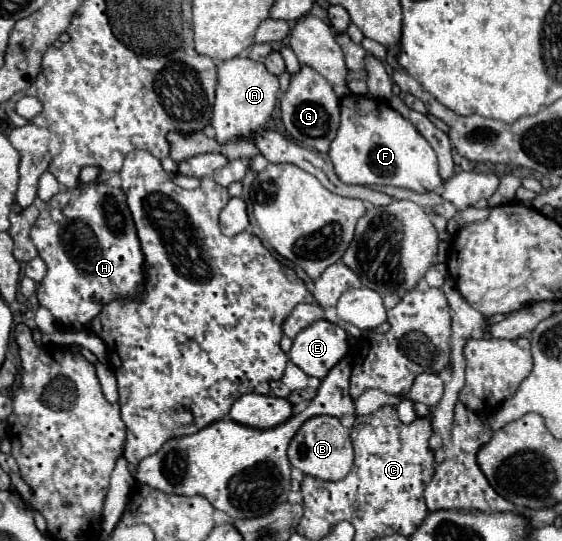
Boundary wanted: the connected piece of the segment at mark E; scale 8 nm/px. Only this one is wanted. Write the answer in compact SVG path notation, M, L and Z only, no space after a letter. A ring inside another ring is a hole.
M327 319L313 321L293 339L289 359L307 375L323 379L331 367L351 353L347 331Z

